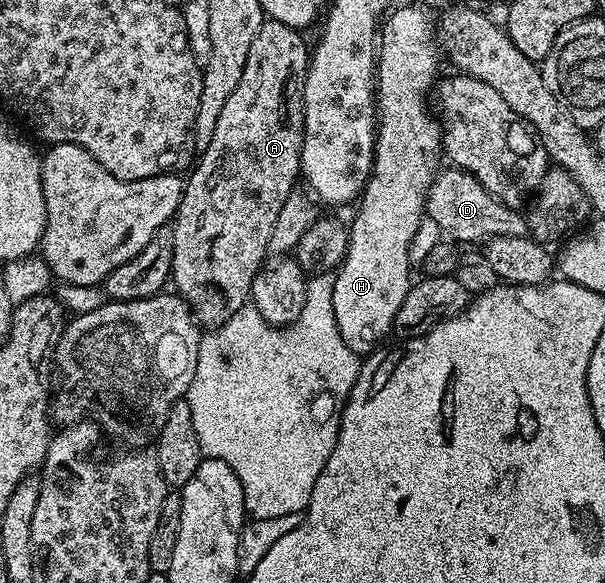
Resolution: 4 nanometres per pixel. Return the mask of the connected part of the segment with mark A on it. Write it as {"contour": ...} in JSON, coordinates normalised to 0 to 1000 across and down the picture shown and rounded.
{"contour":[[[438,33],[426,58],[420,58],[420,72],[413,72],[413,93],[407,93],[407,120],[400,120],[400,134],[393,139],[393,148],[387,148],[387,161],[380,161],[374,182],[367,182],[367,196],[360,196],[360,216],[354,216],[354,237],[347,237],[347,250],[340,250],[329,262],[316,290],[317,304],[309,304],[304,317],[304,338],[298,343],[288,372],[288,443],[281,480],[286,489],[291,485],[289,499],[311,516],[317,540],[332,557],[372,556],[380,544],[393,539],[393,532],[400,532],[412,520],[420,477],[433,463],[433,455],[443,439],[443,417],[453,401],[453,381],[466,353],[491,321],[489,307],[498,307],[496,266],[506,232],[506,139],[512,108],[512,75],[496,62],[501,62],[498,50],[481,48],[458,34]]]}

